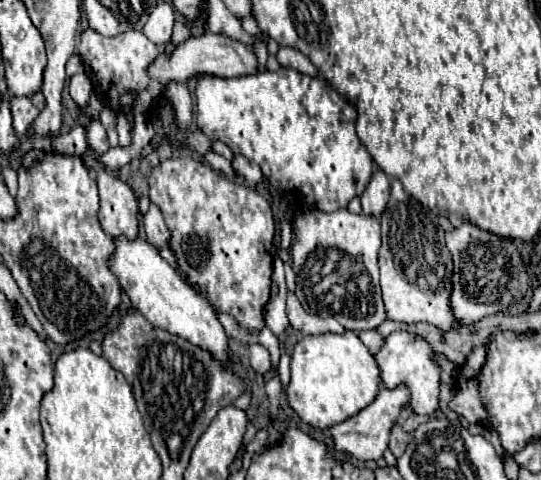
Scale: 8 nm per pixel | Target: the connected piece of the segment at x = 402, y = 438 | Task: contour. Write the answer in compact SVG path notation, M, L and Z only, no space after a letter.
M394 424L392 432L390 432L390 444L388 444L388 448L392 450L392 454L396 458L400 458L404 454L406 446L408 446L408 434L398 424Z

